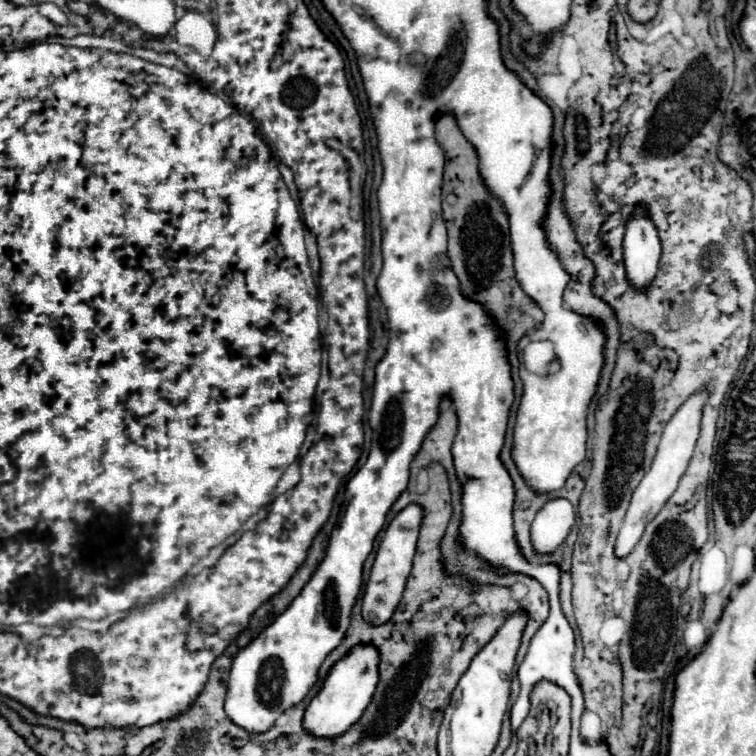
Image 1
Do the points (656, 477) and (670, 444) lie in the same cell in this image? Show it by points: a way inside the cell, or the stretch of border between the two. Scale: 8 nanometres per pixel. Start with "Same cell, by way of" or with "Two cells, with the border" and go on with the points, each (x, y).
Same cell, by way of (666, 461)

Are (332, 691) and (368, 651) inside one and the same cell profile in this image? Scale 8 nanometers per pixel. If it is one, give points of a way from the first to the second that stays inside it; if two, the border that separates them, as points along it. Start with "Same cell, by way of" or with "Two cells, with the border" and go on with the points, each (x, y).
Same cell, by way of (353, 672)

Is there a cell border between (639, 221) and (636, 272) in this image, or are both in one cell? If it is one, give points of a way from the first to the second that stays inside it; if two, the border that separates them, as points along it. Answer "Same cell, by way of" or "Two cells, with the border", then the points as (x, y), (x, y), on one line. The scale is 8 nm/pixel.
Same cell, by way of (638, 247)

